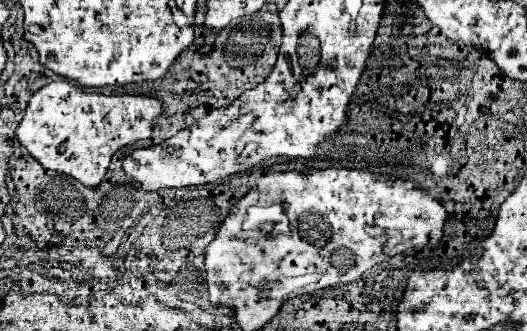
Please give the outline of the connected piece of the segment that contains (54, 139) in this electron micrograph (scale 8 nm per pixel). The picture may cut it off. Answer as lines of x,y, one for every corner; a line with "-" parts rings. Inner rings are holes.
57,80
31,96
27,112
17,128
17,138
43,168
57,170
93,188
105,176
113,154
123,146
147,140
163,112
163,102
153,96
107,96
85,92
67,80

